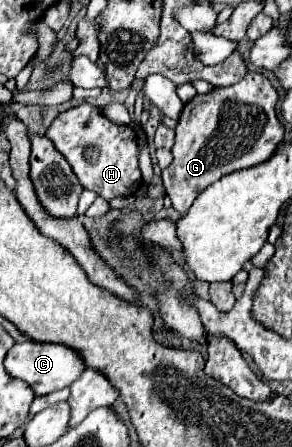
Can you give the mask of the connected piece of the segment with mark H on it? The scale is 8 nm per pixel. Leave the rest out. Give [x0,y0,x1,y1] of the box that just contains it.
[45,102,141,200]

